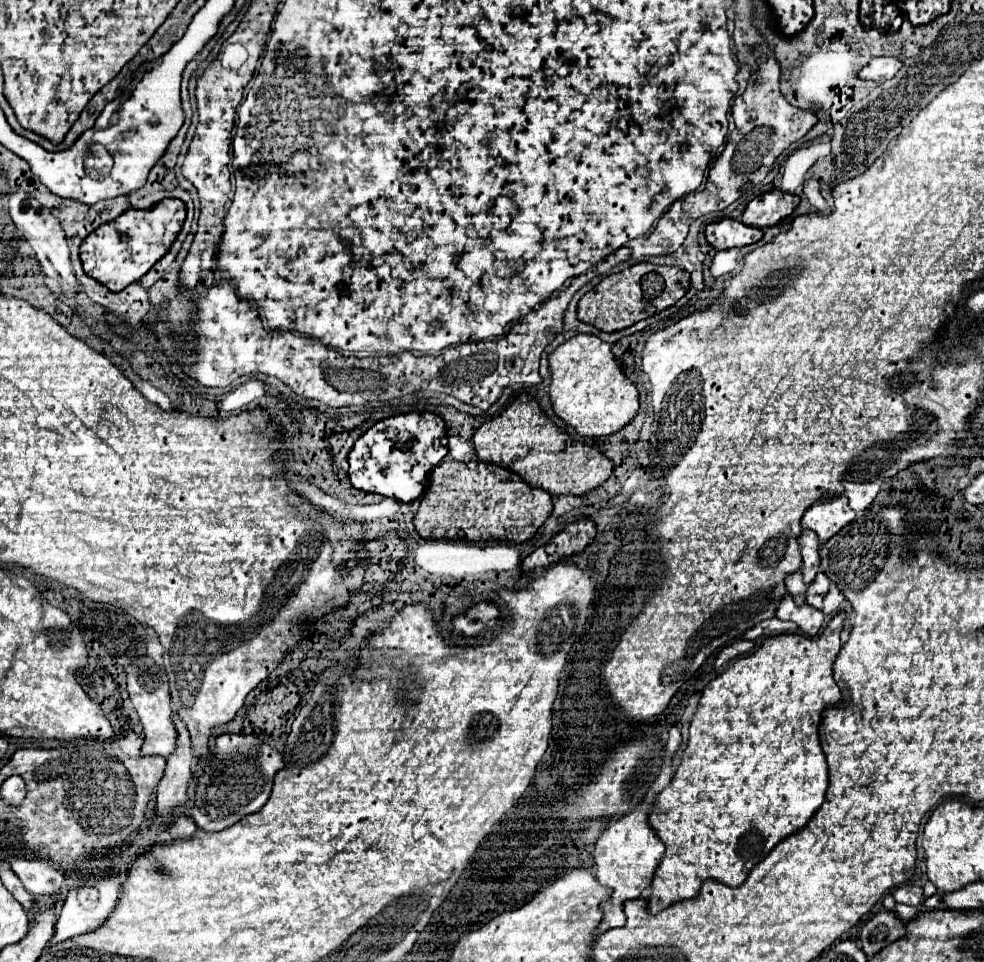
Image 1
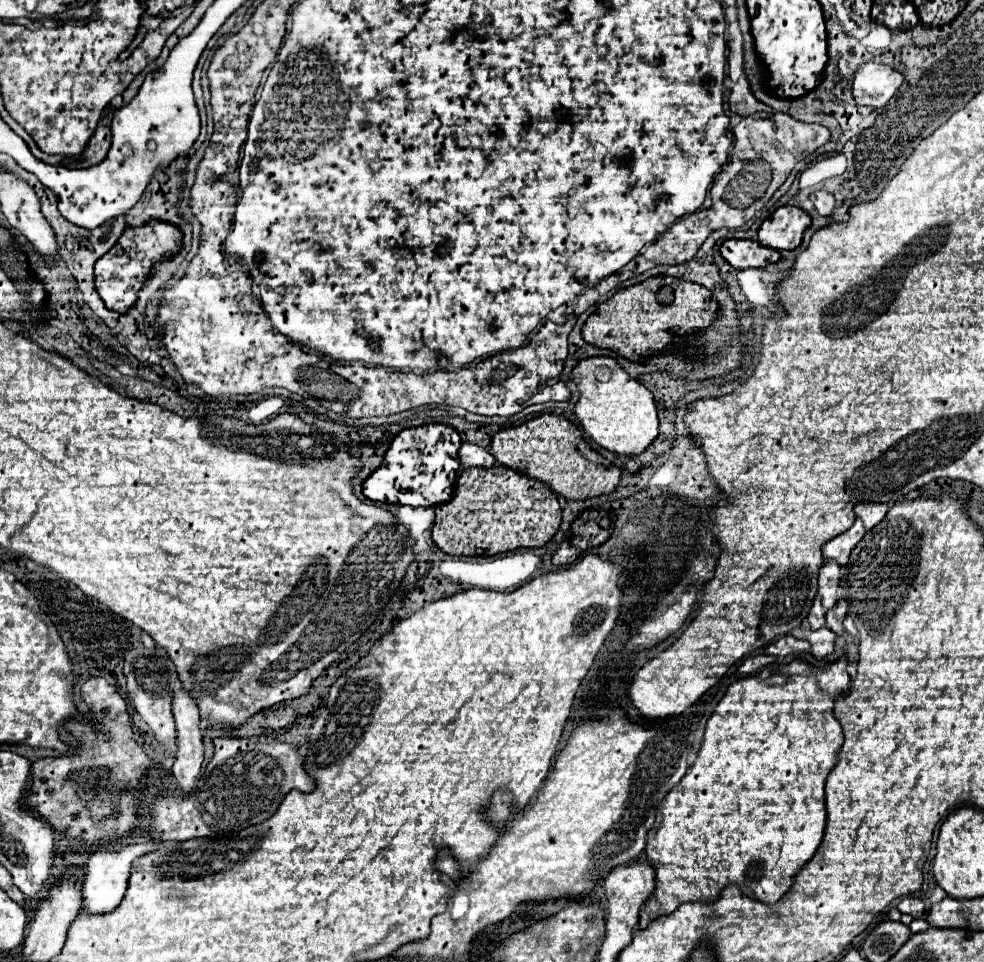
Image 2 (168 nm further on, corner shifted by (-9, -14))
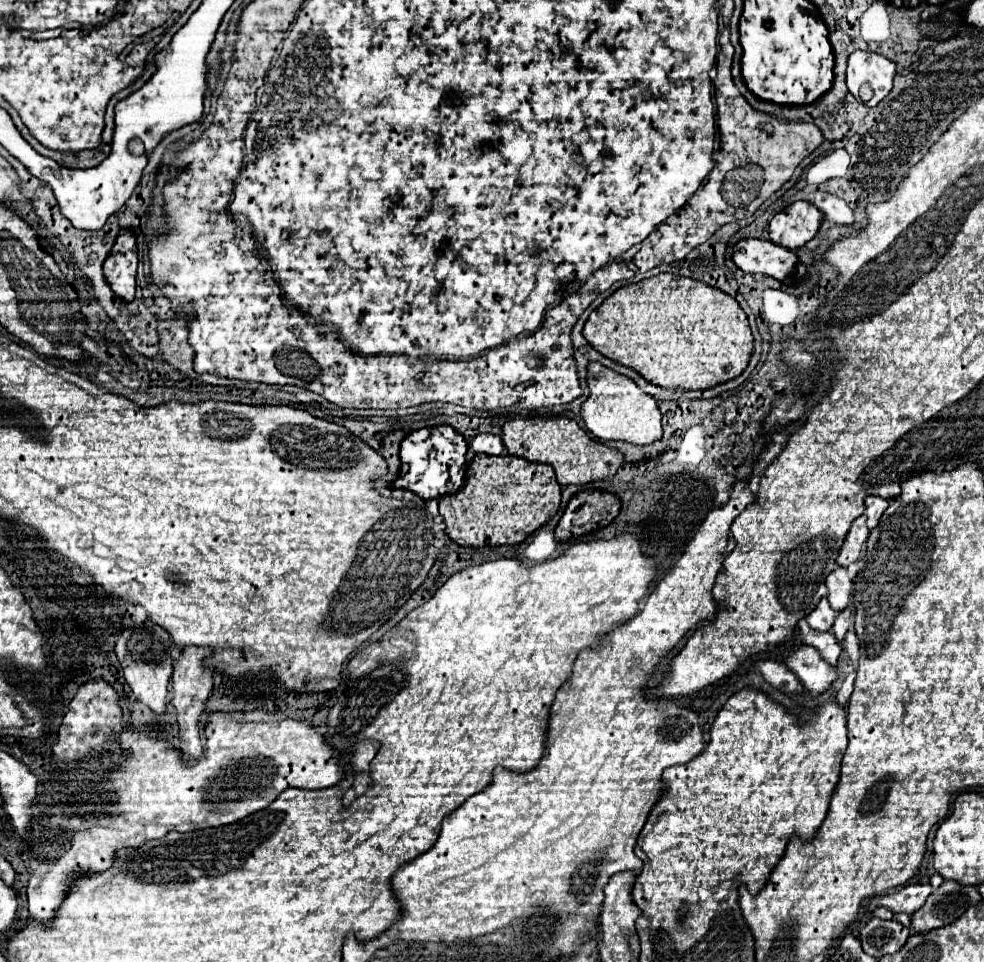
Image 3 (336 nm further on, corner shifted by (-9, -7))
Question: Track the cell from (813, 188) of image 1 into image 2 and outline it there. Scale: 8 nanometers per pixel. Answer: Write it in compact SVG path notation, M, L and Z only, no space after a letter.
M813 192L811 202L821 216L831 216L835 210L835 198L829 192Z

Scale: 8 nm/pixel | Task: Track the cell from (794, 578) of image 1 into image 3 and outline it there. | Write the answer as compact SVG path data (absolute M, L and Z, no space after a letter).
M825 597L819 601L819 605L813 609L813 613L807 617L807 623L819 631L829 631L833 621L835 621L835 611L829 607Z

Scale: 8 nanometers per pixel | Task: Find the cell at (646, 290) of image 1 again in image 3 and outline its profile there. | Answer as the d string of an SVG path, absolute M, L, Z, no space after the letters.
M659 273L619 287L585 321L585 339L605 357L639 371L647 381L667 389L705 389L743 373L753 353L753 335L739 303L717 287L673 273Z

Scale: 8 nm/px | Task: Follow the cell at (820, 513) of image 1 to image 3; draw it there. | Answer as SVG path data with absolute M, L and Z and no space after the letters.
M861 515L861 517L857 517L853 521L853 525L851 525L851 529L849 529L849 533L847 533L841 549L839 549L837 563L843 565L843 567L847 567L849 563L857 561L859 559L859 551L861 551L861 547L867 541L867 535L869 535L869 529L865 525L865 515Z

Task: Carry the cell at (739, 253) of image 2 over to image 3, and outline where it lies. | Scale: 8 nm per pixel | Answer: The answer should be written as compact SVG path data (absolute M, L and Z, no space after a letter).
M739 239L733 245L733 261L747 273L763 273L779 279L781 283L791 283L791 277L787 275L793 271L799 273L801 269L793 251L763 239Z

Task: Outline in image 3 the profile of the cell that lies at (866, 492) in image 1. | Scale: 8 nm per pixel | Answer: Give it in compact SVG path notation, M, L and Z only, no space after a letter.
M871 495L865 499L865 517L867 517L867 527L873 529L879 521L879 517L883 515L883 511L889 507L889 499Z

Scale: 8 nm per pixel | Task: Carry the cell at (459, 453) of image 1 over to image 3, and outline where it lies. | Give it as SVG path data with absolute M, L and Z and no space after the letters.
M477 435L471 441L471 449L475 453L487 453L487 455L503 455L505 453L505 445L501 441L499 435Z

